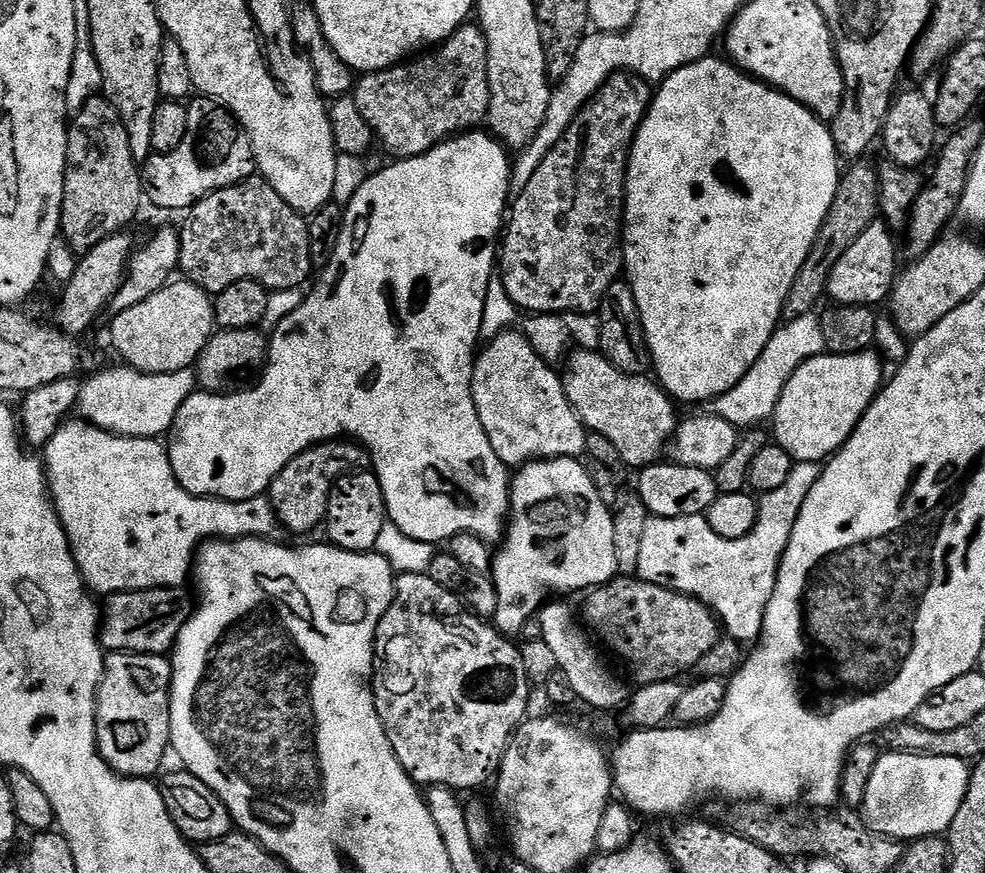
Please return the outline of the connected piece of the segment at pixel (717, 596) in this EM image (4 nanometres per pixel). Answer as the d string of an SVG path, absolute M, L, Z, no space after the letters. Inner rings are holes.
M801 460L793 463L786 483L778 486L778 490L770 490L759 497L754 530L737 540L727 540L714 534L704 514L686 517L652 516L642 533L642 547L635 575L646 582L654 582L702 601L716 613L716 619L720 621L727 639L744 646L759 641L768 603L774 594L780 560L794 534L794 522L798 522L802 502L806 502L806 494L814 490L814 482L818 482L821 471L821 465L817 462Z

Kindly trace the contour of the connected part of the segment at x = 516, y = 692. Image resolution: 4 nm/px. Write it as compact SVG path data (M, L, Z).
M406 573L397 575L396 593L392 596L390 606L382 618L376 631L376 659L374 661L374 691L376 694L376 709L378 718L386 730L386 738L406 774L418 786L434 788L451 788L457 793L465 794L471 788L480 788L491 781L500 770L504 751L521 724L524 723L528 712L528 688L530 681L526 674L526 666L522 666L522 654L519 647L509 637L504 636L487 619L481 618L475 612L468 611L464 604L453 592L442 587L434 578L425 573Z

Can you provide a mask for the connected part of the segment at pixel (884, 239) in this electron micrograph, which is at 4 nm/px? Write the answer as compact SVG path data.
M874 222L838 258L838 266L830 270L828 275L827 295L833 296L837 305L859 304L861 306L877 306L889 299L893 287L898 279L898 267L896 268L896 244L892 241L893 229L883 222Z

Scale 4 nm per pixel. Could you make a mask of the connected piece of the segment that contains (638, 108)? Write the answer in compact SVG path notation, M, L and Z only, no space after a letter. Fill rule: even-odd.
M618 72L609 78L585 104L574 122L570 122L558 146L554 146L554 150L542 158L542 166L534 170L534 178L526 182L526 190L511 201L502 247L498 252L498 278L506 286L510 302L514 302L521 313L595 313L605 303L604 295L611 290L612 283L621 279L628 156L632 153L636 131L648 113L653 95L649 81L639 76Z

